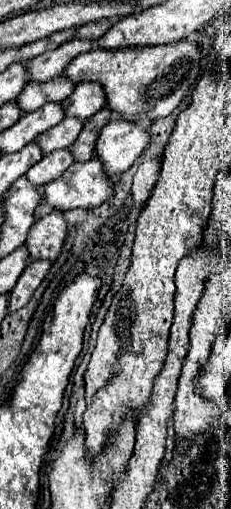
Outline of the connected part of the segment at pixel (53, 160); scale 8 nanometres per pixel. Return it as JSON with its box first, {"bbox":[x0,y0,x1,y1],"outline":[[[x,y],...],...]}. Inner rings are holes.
{"bbox":[27,149,73,187],"outline":[[[57,149],[53,153],[43,155],[43,159],[39,163],[35,163],[29,171],[27,171],[27,179],[31,183],[35,183],[37,187],[47,185],[49,181],[57,179],[59,175],[63,175],[63,171],[73,163],[73,153],[71,149]]]}

